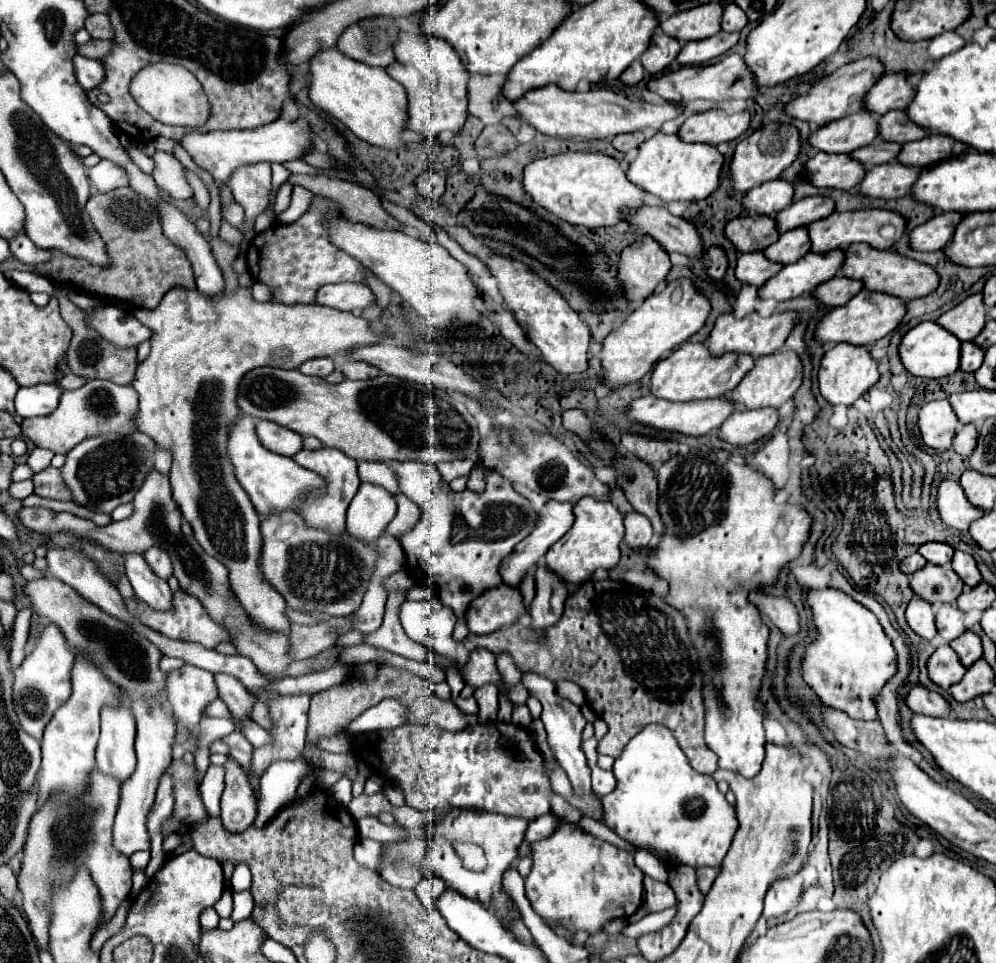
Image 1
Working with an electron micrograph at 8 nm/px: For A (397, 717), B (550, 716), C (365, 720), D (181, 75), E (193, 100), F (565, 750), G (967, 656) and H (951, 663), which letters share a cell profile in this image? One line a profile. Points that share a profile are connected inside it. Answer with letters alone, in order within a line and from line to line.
A C
B F
D E
G
H

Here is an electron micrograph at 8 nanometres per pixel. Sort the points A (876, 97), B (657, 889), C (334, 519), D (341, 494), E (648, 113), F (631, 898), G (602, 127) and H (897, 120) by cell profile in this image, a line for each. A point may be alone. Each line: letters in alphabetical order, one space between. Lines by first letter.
A
B
C D
E G
F
H

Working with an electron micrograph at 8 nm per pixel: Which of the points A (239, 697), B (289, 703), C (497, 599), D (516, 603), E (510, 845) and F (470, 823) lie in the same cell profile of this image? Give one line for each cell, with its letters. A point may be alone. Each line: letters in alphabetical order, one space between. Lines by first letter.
A
B
C D
E F

